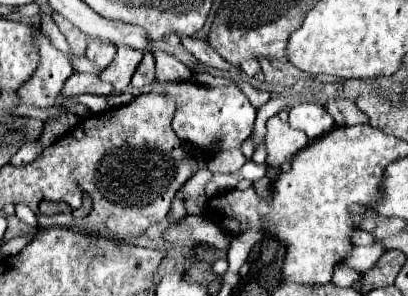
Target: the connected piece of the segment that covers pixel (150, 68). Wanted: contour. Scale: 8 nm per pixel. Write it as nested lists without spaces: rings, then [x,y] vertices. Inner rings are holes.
[[[145,52],[141,64],[137,66],[137,70],[133,74],[131,84],[137,86],[137,88],[143,88],[143,86],[147,86],[151,82],[155,82],[155,60],[153,60],[151,52]]]

